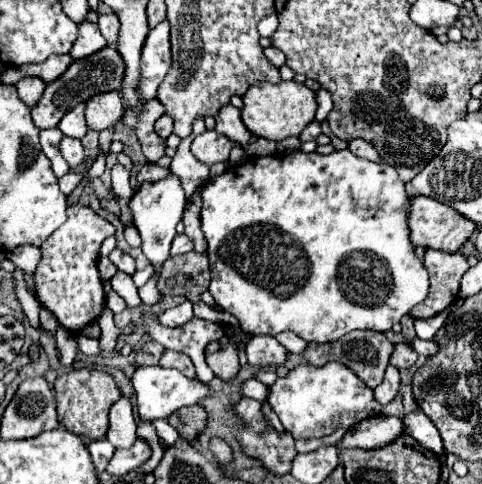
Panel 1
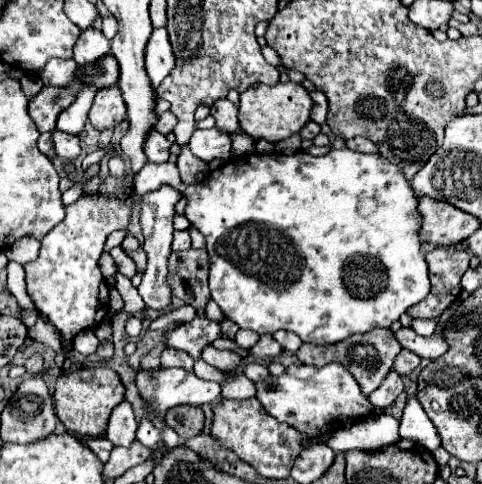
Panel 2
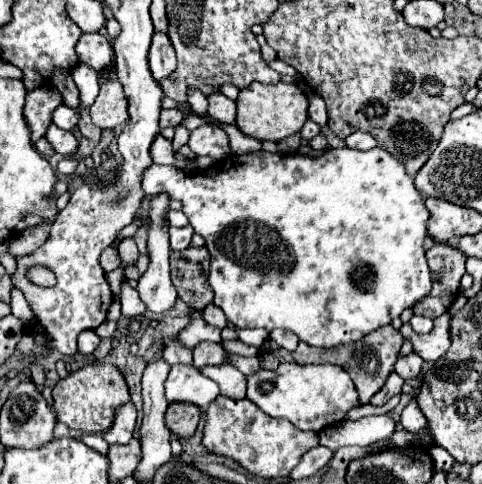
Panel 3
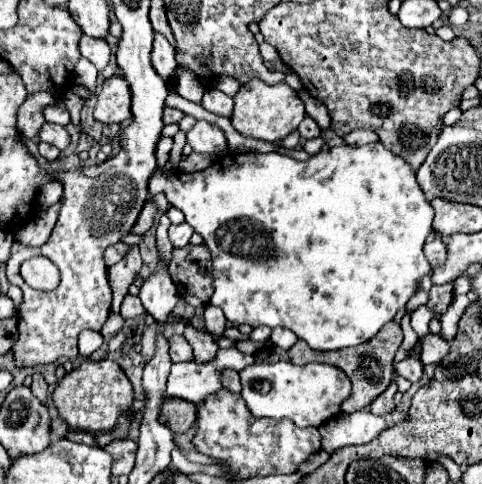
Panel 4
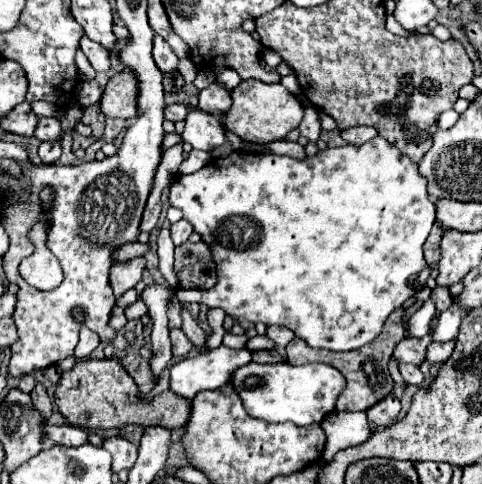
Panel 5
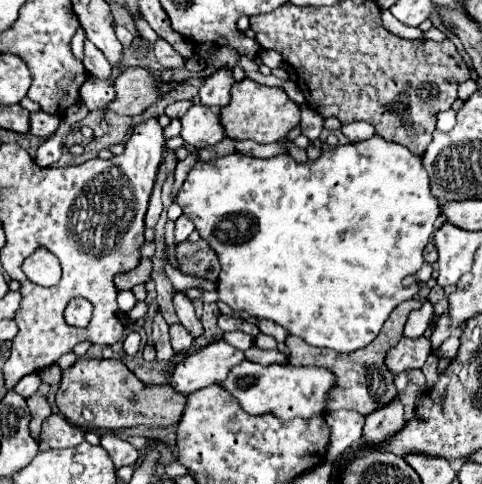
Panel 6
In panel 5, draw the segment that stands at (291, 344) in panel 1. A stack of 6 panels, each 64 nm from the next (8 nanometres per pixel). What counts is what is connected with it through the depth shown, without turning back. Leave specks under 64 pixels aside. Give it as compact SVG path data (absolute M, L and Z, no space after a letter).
M268 326L268 338L272 338L278 346L288 346L294 340L292 330L288 328L280 328L280 326Z

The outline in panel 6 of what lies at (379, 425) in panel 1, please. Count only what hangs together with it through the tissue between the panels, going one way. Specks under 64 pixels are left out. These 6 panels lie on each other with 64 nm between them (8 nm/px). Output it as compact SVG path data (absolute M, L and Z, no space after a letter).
M334 410L334 412L326 412L324 420L330 428L330 444L326 450L326 460L334 464L340 454L360 444L364 416L352 410Z

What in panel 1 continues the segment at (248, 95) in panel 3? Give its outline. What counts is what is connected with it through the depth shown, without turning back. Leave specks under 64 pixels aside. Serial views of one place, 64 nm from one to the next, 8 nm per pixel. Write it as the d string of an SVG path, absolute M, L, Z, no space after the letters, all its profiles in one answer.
M260 82L260 84L252 84L252 88L248 88L248 92L242 96L244 100L244 108L242 108L242 122L246 124L246 128L260 138L268 138L274 142L286 140L290 136L300 136L300 132L314 122L314 114L316 114L316 94L314 90L310 90L304 82L278 82L278 84L270 84L270 82Z

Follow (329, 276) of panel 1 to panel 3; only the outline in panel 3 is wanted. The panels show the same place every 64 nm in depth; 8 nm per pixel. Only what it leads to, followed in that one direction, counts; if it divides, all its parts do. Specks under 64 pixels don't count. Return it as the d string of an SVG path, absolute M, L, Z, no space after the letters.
M338 148L338 150L326 150L320 156L302 156L302 154L270 154L270 152L252 152L244 156L230 156L226 160L216 162L212 168L196 174L186 174L184 170L176 166L160 166L152 164L142 174L142 190L144 196L156 196L160 192L168 192L174 200L182 200L190 226L196 234L204 236L206 248L212 256L210 260L210 288L214 292L214 304L224 310L226 318L234 322L238 328L264 328L268 332L276 328L292 330L302 342L318 348L334 348L352 340L360 340L360 336L366 336L368 332L382 328L390 324L394 318L398 318L406 308L420 302L424 296L428 296L432 288L431 271L428 270L428 262L424 256L424 240L426 240L426 220L428 210L424 208L424 200L414 188L410 176L406 174L404 166L396 162L386 150L372 148L372 150L352 150L352 148Z

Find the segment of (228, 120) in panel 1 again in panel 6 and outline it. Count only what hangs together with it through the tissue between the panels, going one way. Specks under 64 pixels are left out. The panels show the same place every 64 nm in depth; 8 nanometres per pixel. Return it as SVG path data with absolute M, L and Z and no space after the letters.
M218 70L206 78L206 84L200 88L200 104L208 108L224 108L230 102L230 88L232 88L232 72Z

